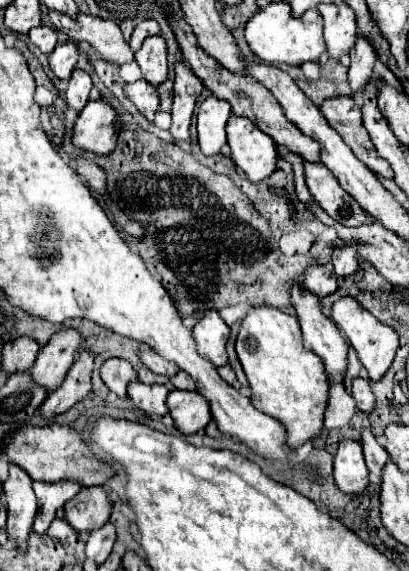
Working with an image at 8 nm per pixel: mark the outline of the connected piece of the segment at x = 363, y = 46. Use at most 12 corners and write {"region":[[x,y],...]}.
{"region":[[365,36],[351,52],[349,86],[361,94],[373,78],[375,54]]}

